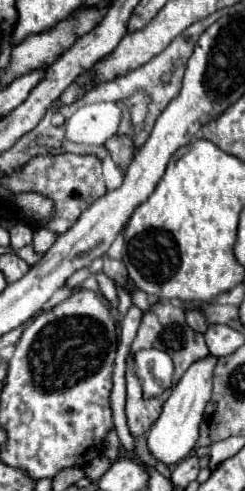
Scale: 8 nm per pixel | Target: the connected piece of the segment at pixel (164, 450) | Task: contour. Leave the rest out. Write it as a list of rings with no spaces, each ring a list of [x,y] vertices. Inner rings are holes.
[[[209,355],[205,361],[197,361],[197,365],[191,365],[187,369],[185,377],[173,387],[173,393],[165,401],[161,417],[147,433],[147,447],[157,461],[161,461],[165,465],[175,465],[175,463],[183,461],[187,455],[191,455],[191,451],[195,449],[203,409],[209,403],[209,393],[213,389],[213,377],[211,377],[213,361],[217,361],[217,359],[213,355]]]

